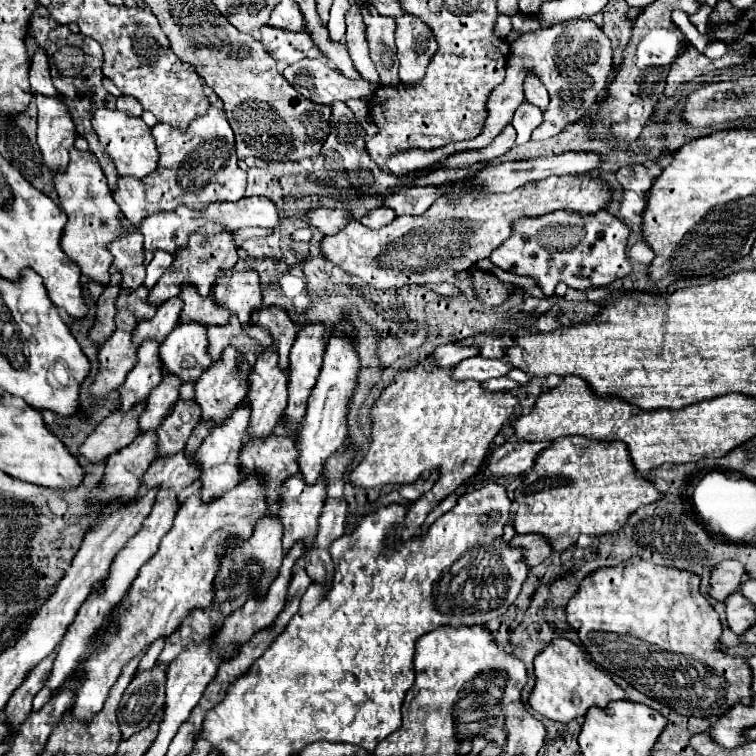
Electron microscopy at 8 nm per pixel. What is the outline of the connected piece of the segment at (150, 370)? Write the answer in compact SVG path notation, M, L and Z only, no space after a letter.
M146 340L146 344L138 348L138 362L118 388L120 410L128 412L132 406L144 402L160 382L162 372L158 372L158 344L154 344L154 340Z

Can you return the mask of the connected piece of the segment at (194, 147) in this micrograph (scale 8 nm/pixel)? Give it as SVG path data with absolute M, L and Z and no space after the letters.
M210 106L210 112L198 120L192 120L186 130L158 122L152 128L152 136L160 154L158 168L144 178L120 178L114 190L114 200L122 208L128 222L138 224L146 216L172 212L176 206L204 210L214 202L234 202L244 196L246 172L238 168L234 134L224 110Z

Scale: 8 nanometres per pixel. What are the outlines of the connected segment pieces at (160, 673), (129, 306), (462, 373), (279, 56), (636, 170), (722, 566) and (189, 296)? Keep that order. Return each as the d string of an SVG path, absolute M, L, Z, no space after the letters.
M166 664L154 666L150 670L138 672L118 706L118 724L122 730L122 740L146 728L162 708L162 692L166 682Z
M142 286L134 292L120 292L120 296L116 298L116 308L118 310L130 310L138 322L148 320L150 316L154 316L156 308L150 308L146 304L146 292L148 290Z
M474 356L474 358L462 360L460 364L454 366L452 378L454 378L454 380L472 378L472 380L484 382L484 380L488 380L488 378L500 378L500 376L504 376L508 370L510 370L510 364L506 364L506 362L502 362L502 360L486 360L486 358Z
M264 24L260 28L260 42L276 60L286 64L294 64L306 58L308 50L312 48L312 36L308 28L286 30Z
M632 164L632 166L622 166L616 172L616 180L624 190L634 190L638 196L646 198L646 192L650 190L654 178L642 164Z
M722 560L712 568L708 594L722 602L728 594L738 590L738 584L742 582L744 574L744 566L738 560Z
M184 286L180 292L180 298L184 302L180 312L180 322L198 322L202 326L224 326L228 322L228 316L224 308L218 308L210 296L200 296L194 286Z

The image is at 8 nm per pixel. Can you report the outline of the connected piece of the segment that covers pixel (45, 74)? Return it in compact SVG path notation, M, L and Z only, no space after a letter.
M38 50L30 62L30 86L34 92L38 92L42 96L58 98L58 90L54 88L54 84L50 80L48 56L42 50Z

